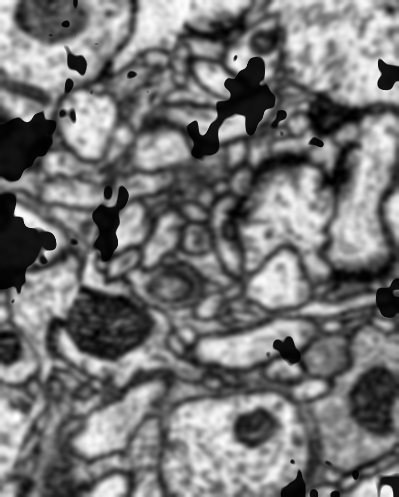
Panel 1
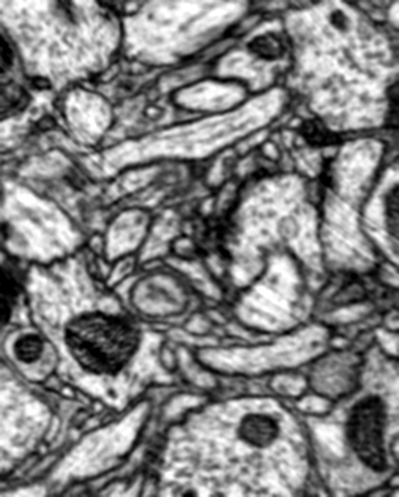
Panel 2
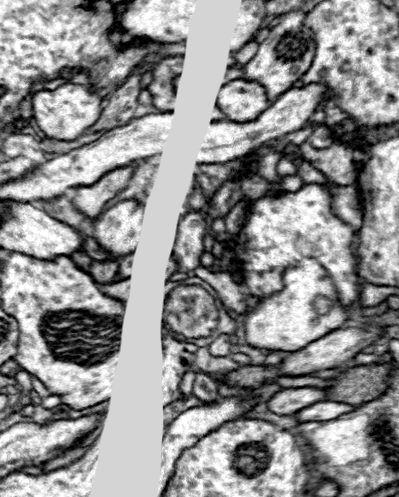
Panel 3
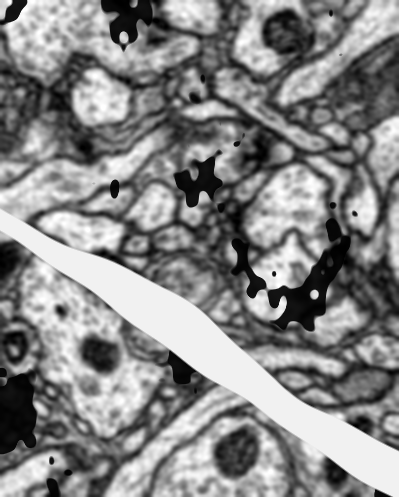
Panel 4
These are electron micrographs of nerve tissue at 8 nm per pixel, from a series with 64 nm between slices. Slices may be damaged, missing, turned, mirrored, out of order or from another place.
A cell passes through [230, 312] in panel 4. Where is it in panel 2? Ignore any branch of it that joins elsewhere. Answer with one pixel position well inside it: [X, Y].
[199, 324]

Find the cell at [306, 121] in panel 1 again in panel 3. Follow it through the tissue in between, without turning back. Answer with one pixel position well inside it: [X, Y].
[338, 162]

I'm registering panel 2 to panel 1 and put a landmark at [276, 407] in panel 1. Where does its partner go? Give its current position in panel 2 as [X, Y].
[278, 413]

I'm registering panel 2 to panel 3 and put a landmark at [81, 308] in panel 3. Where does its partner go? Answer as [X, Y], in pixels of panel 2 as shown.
[93, 313]

